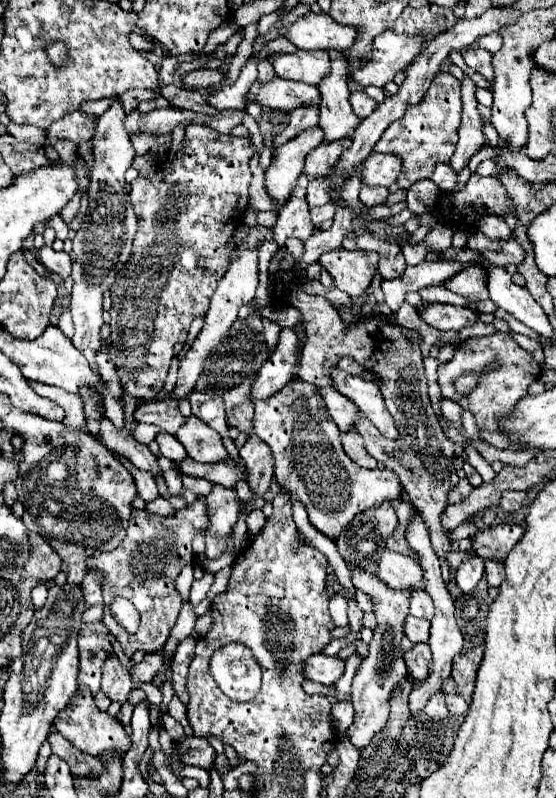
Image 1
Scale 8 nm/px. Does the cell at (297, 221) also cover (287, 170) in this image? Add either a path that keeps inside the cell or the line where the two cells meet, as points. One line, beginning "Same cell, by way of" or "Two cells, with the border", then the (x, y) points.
Two cells, with the border (277, 212), (283, 207), (283, 204), (287, 202), (287, 200), (294, 194), (295, 188), (297, 187), (298, 179), (304, 173)

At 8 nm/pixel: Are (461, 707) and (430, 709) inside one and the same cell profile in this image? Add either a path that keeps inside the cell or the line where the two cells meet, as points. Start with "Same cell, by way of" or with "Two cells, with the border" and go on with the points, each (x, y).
Two cells, with the border (442, 692), (443, 696), (445, 697), (445, 704), (447, 705), (448, 711), (450, 712), (451, 716)

